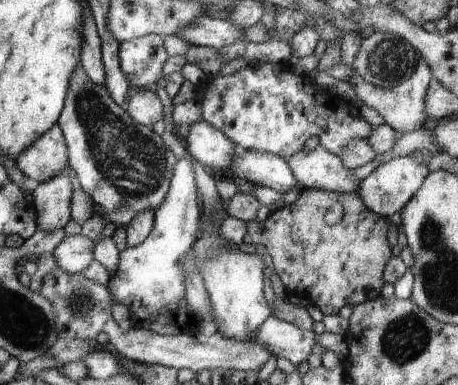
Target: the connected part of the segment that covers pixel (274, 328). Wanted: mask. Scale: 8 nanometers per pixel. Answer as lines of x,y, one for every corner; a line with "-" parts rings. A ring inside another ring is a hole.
270,317
250,341
262,345
264,349
270,349
276,358
285,357
295,368
307,361
312,347
318,343
314,331
300,329
276,317

